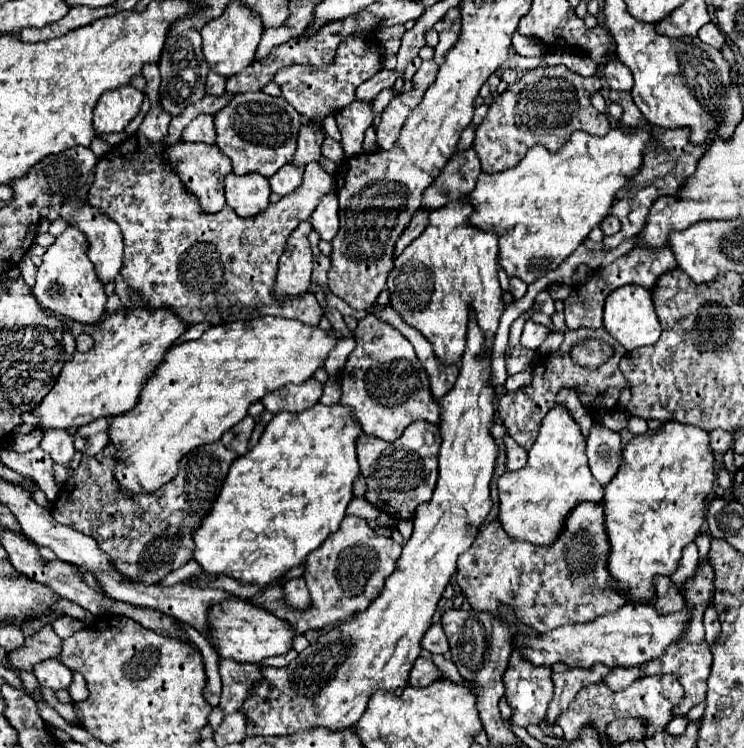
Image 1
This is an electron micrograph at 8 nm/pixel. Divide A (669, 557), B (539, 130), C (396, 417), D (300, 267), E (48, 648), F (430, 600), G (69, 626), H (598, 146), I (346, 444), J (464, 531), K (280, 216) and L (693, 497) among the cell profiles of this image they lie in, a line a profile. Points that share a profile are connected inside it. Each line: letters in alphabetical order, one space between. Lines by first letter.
A L
B
C
D
E
F J
G
H
I
K

